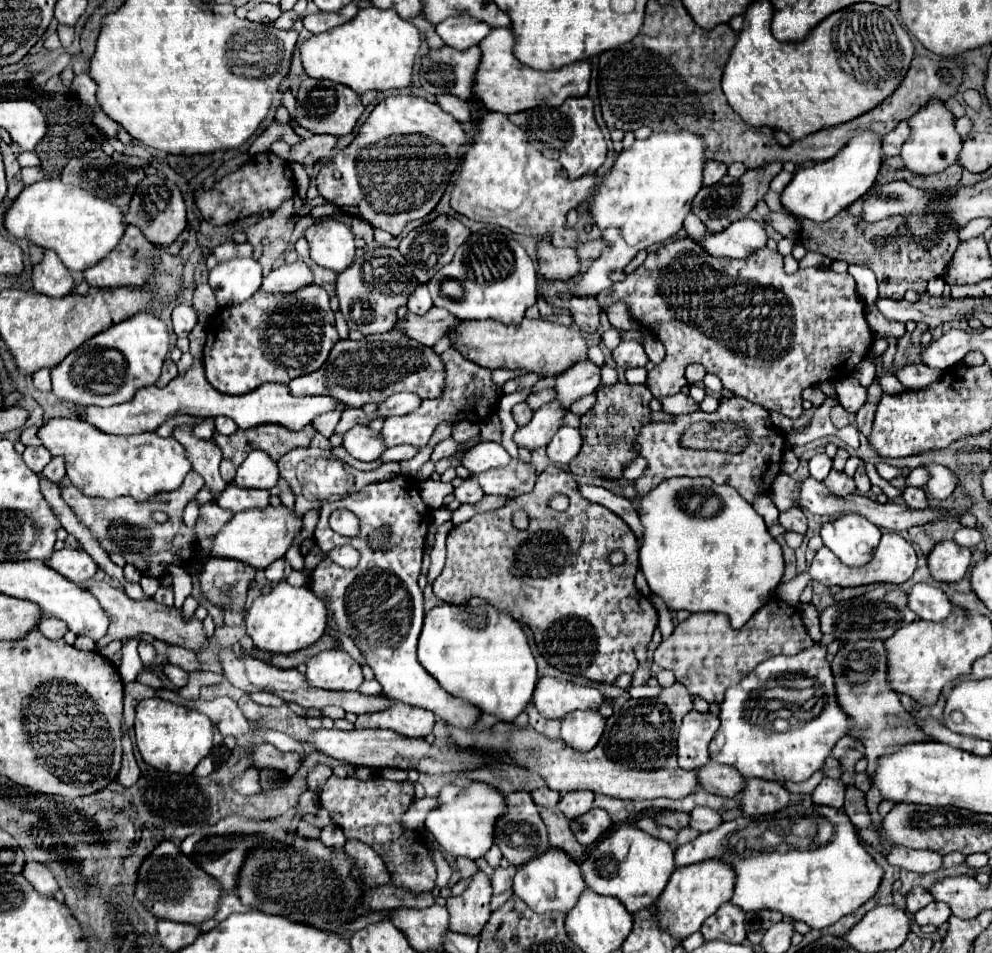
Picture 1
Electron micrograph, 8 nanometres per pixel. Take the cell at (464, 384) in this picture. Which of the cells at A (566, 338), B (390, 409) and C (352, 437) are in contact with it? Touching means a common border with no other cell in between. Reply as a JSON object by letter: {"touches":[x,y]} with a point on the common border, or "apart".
{"A":{"touches":[470,359]},"B":{"touches":[406,413]},"C":{"touches":[382,439]}}

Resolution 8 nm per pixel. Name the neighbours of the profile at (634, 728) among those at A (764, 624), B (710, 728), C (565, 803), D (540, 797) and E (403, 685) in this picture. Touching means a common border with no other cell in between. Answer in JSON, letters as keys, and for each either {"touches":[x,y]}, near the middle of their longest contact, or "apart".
{"A":{"touches":[686,688]},"B":{"touches":[676,745]},"C":{"touches":[579,790]},"D":{"touches":[553,789]},"E":{"touches":[460,727]}}

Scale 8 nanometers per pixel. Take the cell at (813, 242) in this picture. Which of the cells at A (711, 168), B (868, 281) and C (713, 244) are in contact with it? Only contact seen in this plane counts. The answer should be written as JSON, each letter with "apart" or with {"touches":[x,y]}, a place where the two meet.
{"A":"apart","B":{"touches":[873,273]},"C":"apart"}

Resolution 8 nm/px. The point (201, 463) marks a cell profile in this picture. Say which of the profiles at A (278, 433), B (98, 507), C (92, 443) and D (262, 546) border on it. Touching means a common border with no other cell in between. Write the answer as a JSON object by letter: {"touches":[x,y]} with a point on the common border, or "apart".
{"A":{"touches":[221,459]},"B":{"touches":[199,475]},"C":{"touches":[184,451]},"D":"apart"}

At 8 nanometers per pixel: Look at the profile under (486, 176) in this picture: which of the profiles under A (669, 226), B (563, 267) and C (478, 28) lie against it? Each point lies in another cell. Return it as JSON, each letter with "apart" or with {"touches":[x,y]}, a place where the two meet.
{"A":{"touches":[592,193]},"B":{"touches":[559,246]},"C":"apart"}

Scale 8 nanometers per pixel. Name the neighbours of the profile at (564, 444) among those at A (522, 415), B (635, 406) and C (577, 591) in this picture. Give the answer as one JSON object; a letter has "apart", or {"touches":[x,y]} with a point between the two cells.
{"A":"apart","B":{"touches":[580,447]},"C":{"touches":[556,464]}}

